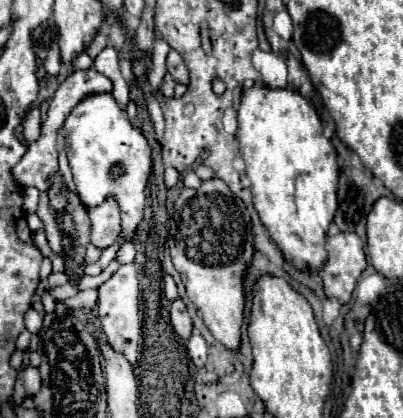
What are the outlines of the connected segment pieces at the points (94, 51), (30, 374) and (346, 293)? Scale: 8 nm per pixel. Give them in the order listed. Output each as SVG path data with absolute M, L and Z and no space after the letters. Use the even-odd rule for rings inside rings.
M99 32L99 34L95 34L95 38L91 40L91 44L89 44L89 48L87 48L87 54L95 60L97 54L99 54L107 44L109 44L109 36L107 36L107 32Z
M27 366L25 372L23 372L23 384L27 388L27 392L33 396L37 390L41 388L41 375L37 368L31 368Z
M341 232L327 238L327 264L319 270L323 290L329 298L347 304L361 272L367 268L363 242L355 232Z

